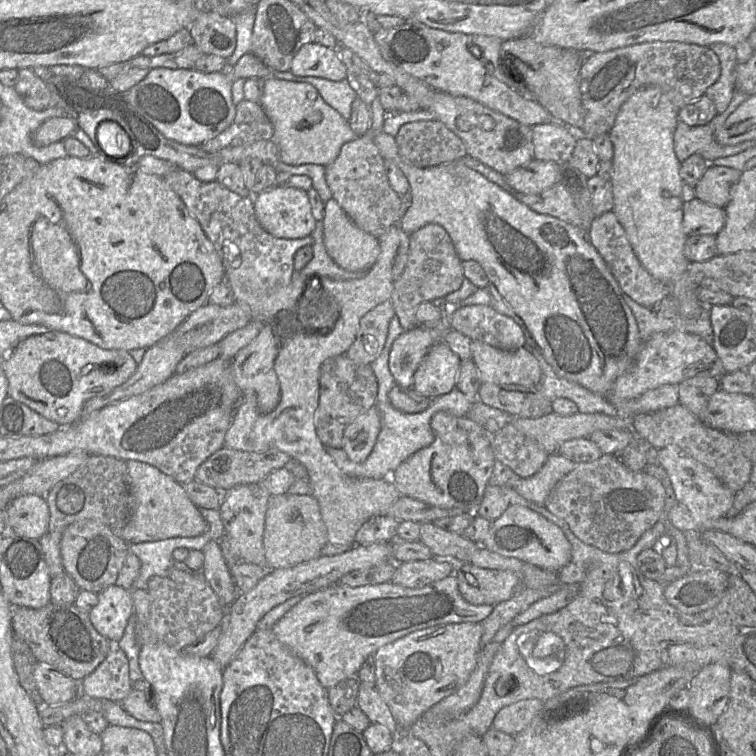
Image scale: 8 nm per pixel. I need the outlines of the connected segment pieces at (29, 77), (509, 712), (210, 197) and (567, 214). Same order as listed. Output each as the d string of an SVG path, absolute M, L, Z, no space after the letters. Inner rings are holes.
M21 68L18 71L18 81L14 88L28 107L35 110L44 110L55 107L47 83L36 75L32 69Z
M530 698L506 706L498 711L494 717L492 727L515 736L527 727L543 708L543 705L542 700Z
M176 169L163 176L181 198L189 213L198 221L216 249L235 301L260 300L260 294L285 290L294 272L294 256L305 246L312 246L312 235L298 239L276 238L258 222L252 197L242 197L219 182L201 182L190 172ZM246 281L267 288L249 288Z
M559 183L539 194L529 195L513 192L516 199L533 211L553 216L576 227L581 227L578 207L566 188Z

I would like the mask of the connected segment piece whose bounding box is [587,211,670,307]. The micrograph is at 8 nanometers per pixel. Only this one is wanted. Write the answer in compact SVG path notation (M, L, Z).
M613 211L597 216L587 229L587 233L589 234L589 242L605 261L622 293L644 307L653 307L663 298L670 296L670 288L653 278L641 265Z

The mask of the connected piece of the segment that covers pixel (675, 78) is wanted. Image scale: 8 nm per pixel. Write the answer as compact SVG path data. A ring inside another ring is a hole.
M655 41L595 52L580 70L581 102L584 110L583 125L575 130L578 136L594 140L609 133L621 106L637 90L649 85L661 87L676 105L683 108L699 99L721 75L718 56L707 46L675 41Z

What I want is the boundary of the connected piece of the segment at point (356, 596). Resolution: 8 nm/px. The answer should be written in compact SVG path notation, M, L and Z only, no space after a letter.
M454 573L421 588L407 588L391 582L357 587L337 584L302 596L301 600L272 626L272 631L281 643L315 671L321 685L328 689L345 679L357 677L366 657L374 655L382 646L431 626L482 622L493 609L494 605L474 605L467 602L458 590L458 580Z

